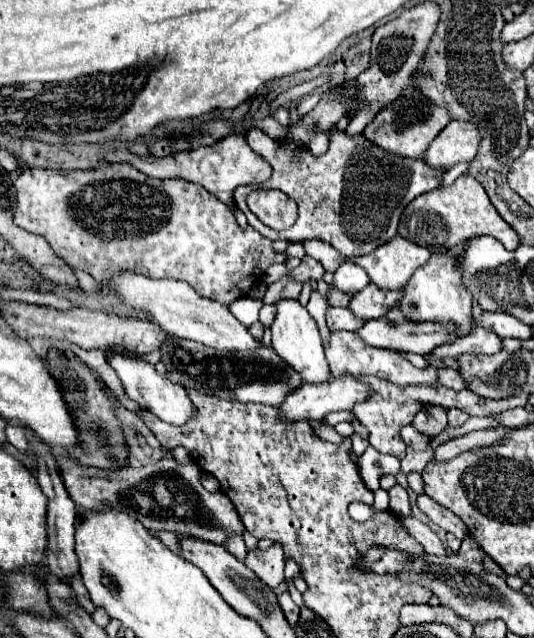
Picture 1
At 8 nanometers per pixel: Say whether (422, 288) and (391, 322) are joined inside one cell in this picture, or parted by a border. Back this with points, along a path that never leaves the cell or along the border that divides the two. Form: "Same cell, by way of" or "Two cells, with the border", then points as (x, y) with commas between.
Two cells, with the border (394, 309), (400, 311), (402, 317), (405, 317), (406, 321), (411, 321), (415, 324), (434, 323), (434, 325), (443, 325), (449, 328)

